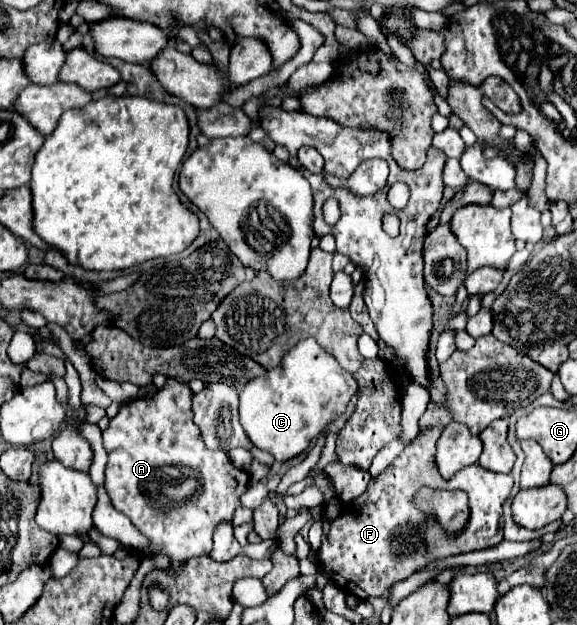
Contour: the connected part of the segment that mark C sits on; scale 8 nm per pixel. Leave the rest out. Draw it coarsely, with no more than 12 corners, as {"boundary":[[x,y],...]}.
{"boundary":[[315,338],[239,394],[251,442],[289,460],[357,380]]}

